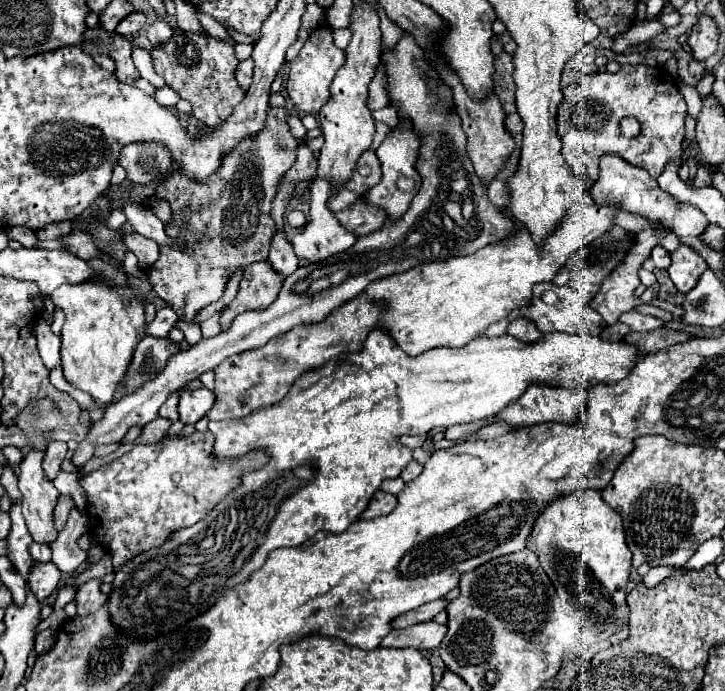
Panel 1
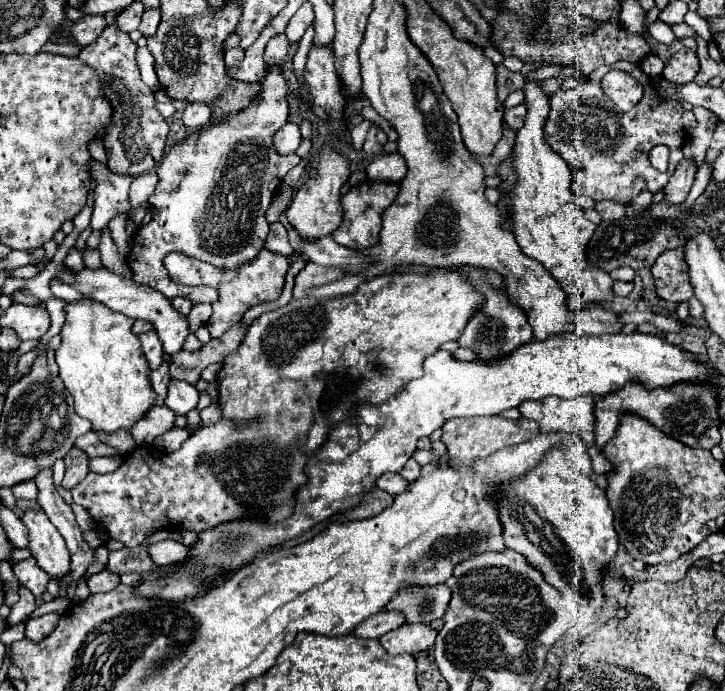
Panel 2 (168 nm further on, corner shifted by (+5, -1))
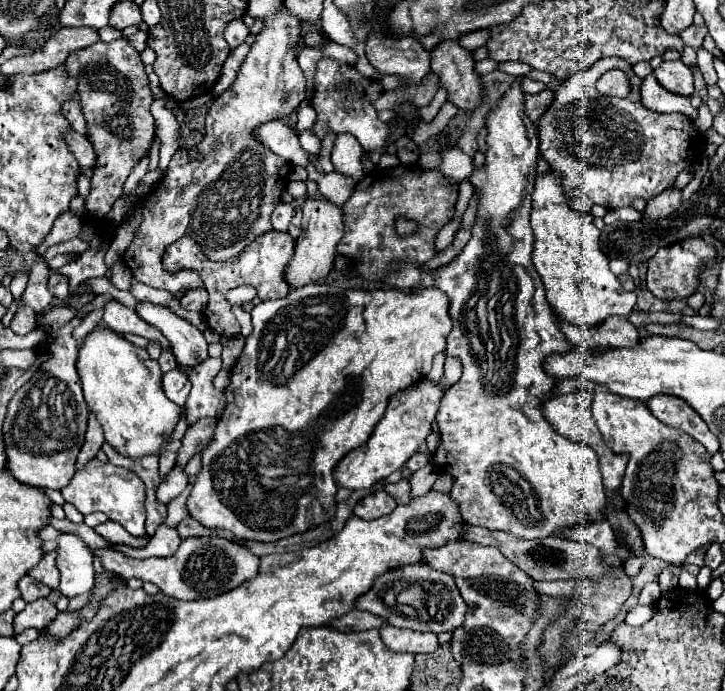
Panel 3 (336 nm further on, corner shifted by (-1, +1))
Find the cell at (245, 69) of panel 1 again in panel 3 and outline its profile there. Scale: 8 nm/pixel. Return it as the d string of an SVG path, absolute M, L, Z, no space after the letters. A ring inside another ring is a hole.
M242 20L230 22L230 26L226 26L226 30L224 30L224 38L226 38L226 42L228 42L230 48L240 46L246 40L248 34L250 34L250 30L246 28L246 24Z

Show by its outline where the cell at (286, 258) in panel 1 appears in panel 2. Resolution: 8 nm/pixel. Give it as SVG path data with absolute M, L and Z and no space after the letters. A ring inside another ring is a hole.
M274 222L270 224L270 234L266 238L266 248L270 252L276 252L276 254L282 254L286 258L290 258L294 254L294 248L290 246L288 242L288 232L286 228L280 224L280 222Z

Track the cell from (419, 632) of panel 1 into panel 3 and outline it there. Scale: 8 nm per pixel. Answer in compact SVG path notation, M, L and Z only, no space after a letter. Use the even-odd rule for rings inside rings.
M384 626L380 628L380 634L384 644L394 652L430 654L434 648L438 648L438 638L432 632L414 632L414 630Z

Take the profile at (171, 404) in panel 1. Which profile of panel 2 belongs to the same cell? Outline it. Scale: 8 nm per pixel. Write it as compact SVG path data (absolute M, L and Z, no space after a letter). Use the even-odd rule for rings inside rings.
M164 362L156 372L150 374L150 382L152 382L152 390L156 392L156 406L164 404L164 396L168 394L168 364Z

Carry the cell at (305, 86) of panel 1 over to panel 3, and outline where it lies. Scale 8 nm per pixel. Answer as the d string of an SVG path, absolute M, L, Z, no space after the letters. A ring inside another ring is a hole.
M340 134L334 140L332 148L332 164L336 172L354 178L356 182L366 174L362 166L364 150L358 146L358 140L352 134Z

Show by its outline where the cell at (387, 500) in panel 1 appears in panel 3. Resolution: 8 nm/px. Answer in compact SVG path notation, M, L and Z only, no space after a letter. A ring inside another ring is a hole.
M378 490L378 492L362 498L354 506L354 514L358 518L364 518L364 520L374 520L374 518L380 518L380 516L390 514L394 508L396 508L394 498L388 496L384 490Z

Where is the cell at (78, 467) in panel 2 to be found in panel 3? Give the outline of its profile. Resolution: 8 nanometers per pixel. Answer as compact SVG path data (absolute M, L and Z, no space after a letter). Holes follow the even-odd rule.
M90 412L90 416L88 416L88 430L86 430L86 442L84 442L82 450L80 450L76 468L82 468L86 462L96 458L96 454L102 448L104 442L106 440L102 438L102 426L98 426L98 420L94 420L94 412Z

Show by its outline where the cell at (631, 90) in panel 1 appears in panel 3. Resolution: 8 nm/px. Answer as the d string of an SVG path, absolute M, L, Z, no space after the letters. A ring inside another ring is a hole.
M604 57L594 63L592 67L615 67L621 69L628 76L630 94L626 98L612 98L596 92L594 88L586 88L582 82L582 71L562 82L556 90L554 102L538 120L538 136L540 136L540 154L550 164L552 172L556 172L562 180L562 188L566 198L584 196L592 204L600 204L604 208L620 208L630 206L632 200L654 198L666 188L670 188L676 176L688 168L696 156L700 158L702 150L702 136L696 132L690 118L680 112L660 114L646 110L640 102L640 78L634 78L631 65L617 57Z

